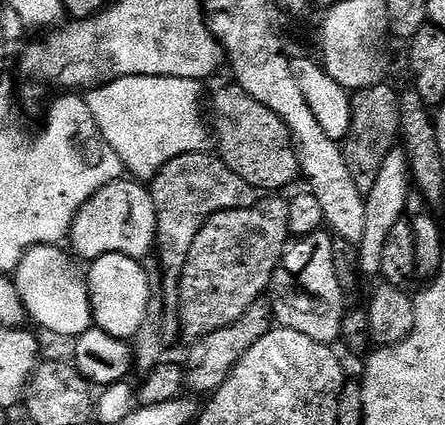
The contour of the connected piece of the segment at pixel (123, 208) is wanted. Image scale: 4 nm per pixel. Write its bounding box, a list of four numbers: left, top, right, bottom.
[69,177,158,261]

